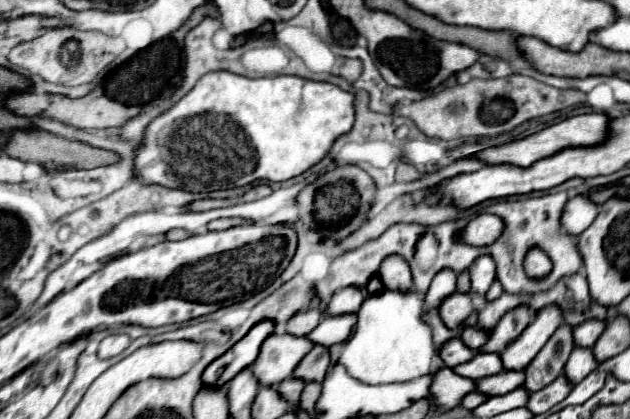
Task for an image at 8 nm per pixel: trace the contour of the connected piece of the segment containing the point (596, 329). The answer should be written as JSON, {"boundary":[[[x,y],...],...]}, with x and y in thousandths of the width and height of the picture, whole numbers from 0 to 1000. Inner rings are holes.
{"boundary":[[[935,761],[935,766],[922,771],[922,776],[916,776],[910,785],[913,828],[941,828],[948,804],[957,795],[960,776],[963,776],[960,766],[948,766],[948,761]]]}

